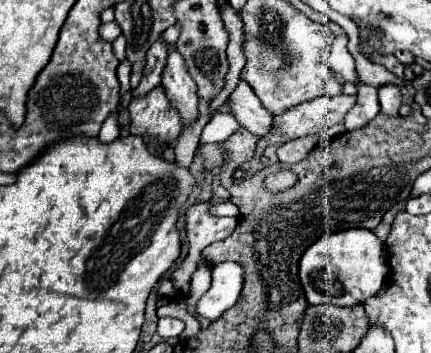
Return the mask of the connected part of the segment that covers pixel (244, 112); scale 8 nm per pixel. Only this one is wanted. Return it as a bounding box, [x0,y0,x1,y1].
[230,80,272,138]

